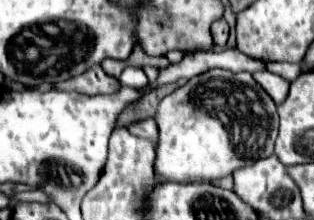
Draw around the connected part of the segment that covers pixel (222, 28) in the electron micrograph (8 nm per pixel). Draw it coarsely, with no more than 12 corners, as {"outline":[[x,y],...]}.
{"outline":[[226,20],[212,24],[214,44],[224,46],[228,40]]}

